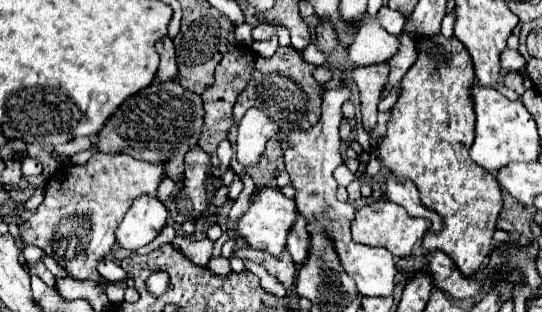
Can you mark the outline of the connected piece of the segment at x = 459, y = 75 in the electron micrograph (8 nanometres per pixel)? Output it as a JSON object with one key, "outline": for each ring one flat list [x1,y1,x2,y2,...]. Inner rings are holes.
{"outline":[[442,34,436,36,422,36,416,40,416,62,402,78,400,96,392,108,392,116,388,120,386,134,376,142,378,144,378,158,382,164,394,174,410,178,420,192,422,204,426,208,438,212,444,220,444,228,440,234,428,234,422,240,426,250,442,250,446,252,454,264,460,268,462,274,472,276,484,262,490,252,492,234,496,230,496,218,502,210,502,196,500,184,492,172,478,168,474,160,468,156,468,148,474,142,474,100,470,96,470,86,474,82,474,62,472,56,466,52,466,46,460,44,458,38,446,40]]}

